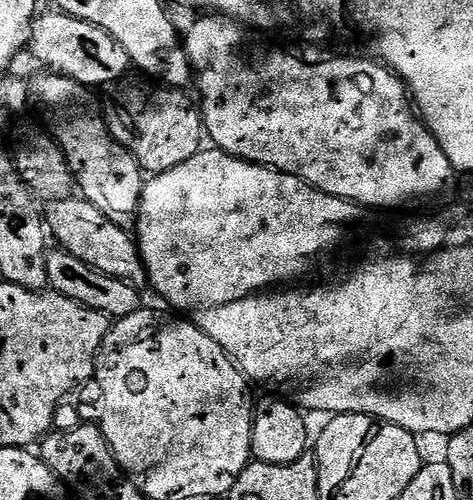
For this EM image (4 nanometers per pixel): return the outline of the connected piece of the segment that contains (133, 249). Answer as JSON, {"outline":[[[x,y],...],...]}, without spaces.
{"outline":[[[82,198],[52,200],[46,208],[46,224],[63,251],[74,258],[86,262],[95,272],[118,278],[127,284],[133,284],[137,290],[149,287],[148,271],[140,257],[140,245],[136,243],[131,231],[119,228],[102,210],[94,210],[90,202]]]}

